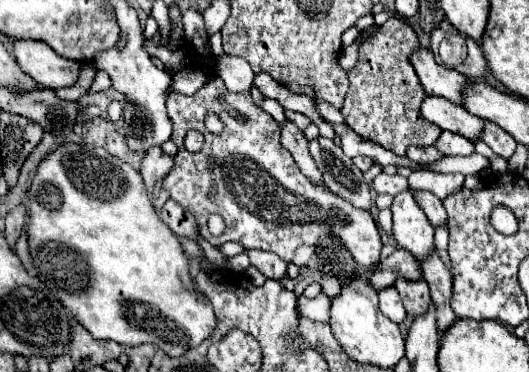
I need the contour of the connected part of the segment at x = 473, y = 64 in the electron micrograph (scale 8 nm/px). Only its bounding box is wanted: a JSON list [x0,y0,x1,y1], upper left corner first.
[456,38,486,80]

